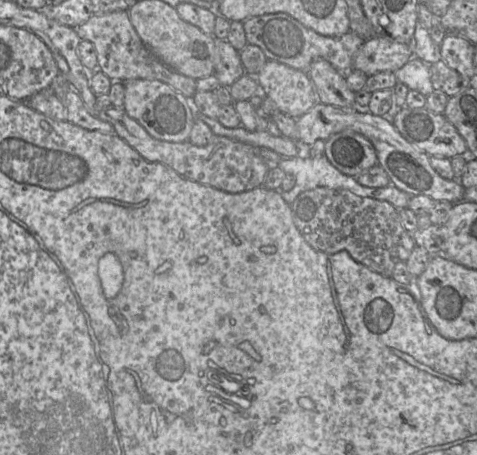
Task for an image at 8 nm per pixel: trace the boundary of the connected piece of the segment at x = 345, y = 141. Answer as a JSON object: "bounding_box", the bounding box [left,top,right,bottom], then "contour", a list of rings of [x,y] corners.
{"bounding_box":[324,131,378,177],"contour":[[[353,131],[333,134],[325,141],[324,155],[340,172],[351,177],[378,163],[373,144]]]}

